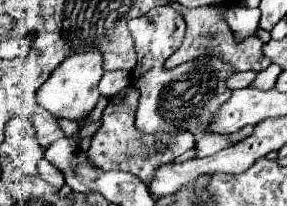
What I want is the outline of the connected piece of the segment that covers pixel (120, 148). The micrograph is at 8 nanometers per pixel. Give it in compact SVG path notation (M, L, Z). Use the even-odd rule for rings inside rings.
M127 85L125 89L121 89L119 93L115 93L109 99L109 105L103 111L103 125L97 131L97 135L93 137L89 159L91 163L95 163L99 169L107 171L107 169L115 169L123 172L129 172L139 177L145 184L149 183L149 177L153 175L153 171L169 161L175 161L179 155L183 155L185 151L193 149L195 139L191 137L189 131L179 131L179 133L155 133L155 135L143 135L135 129L135 109L137 109L137 99L139 99L139 89L133 85ZM157 141L167 141L169 149L165 153L155 155L151 151L151 145Z

